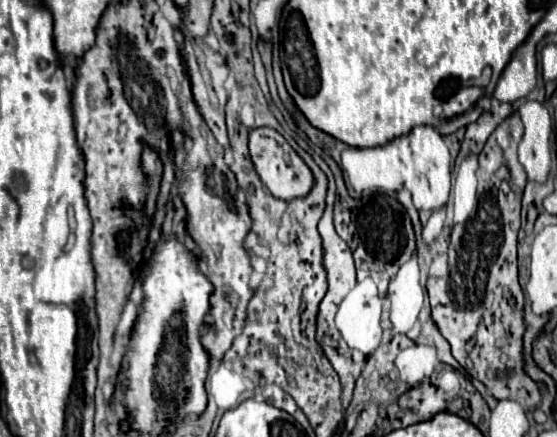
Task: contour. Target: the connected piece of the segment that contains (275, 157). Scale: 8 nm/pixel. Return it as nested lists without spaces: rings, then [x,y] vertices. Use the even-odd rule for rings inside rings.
[[[259,127],[253,129],[249,135],[249,151],[251,151],[251,159],[255,163],[255,169],[261,177],[261,181],[269,187],[269,191],[277,197],[277,199],[297,199],[297,197],[305,197],[311,189],[313,189],[313,173],[311,169],[305,165],[305,161],[295,153],[295,149],[285,141],[285,137],[281,133],[277,133],[271,127]]]

